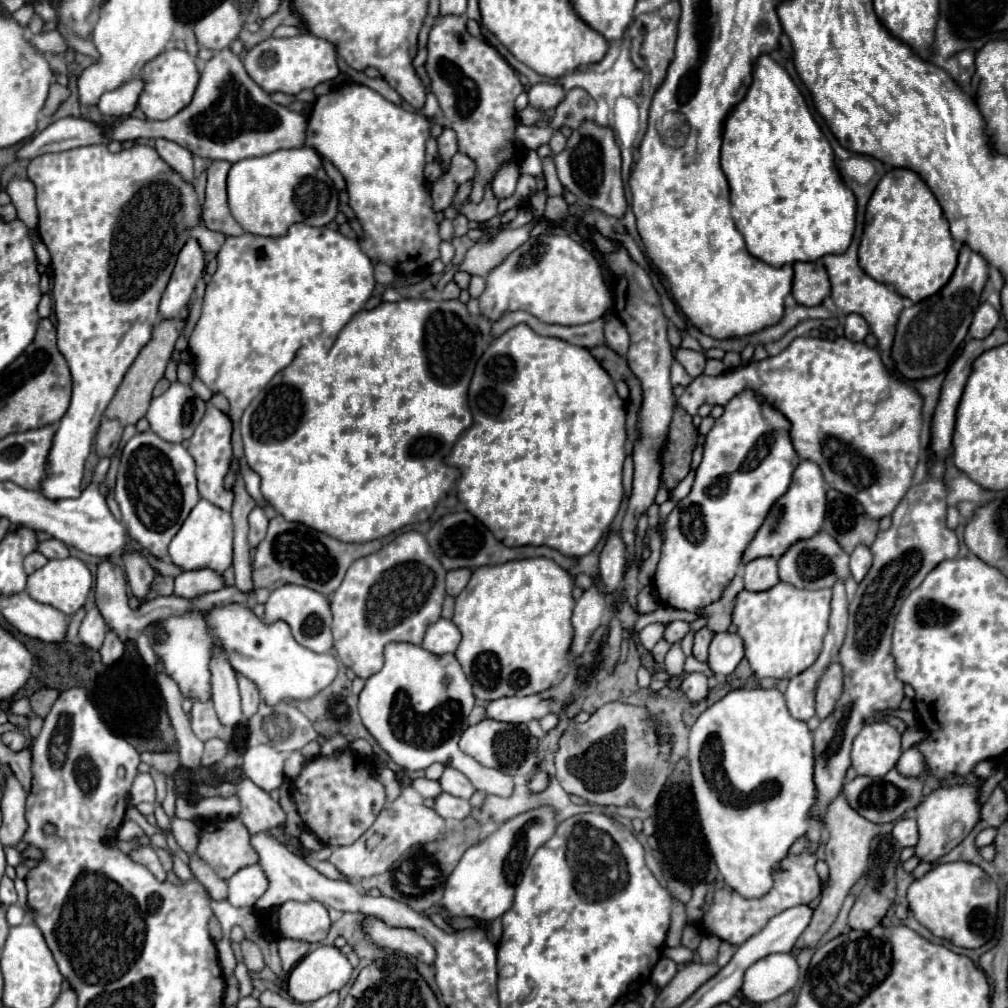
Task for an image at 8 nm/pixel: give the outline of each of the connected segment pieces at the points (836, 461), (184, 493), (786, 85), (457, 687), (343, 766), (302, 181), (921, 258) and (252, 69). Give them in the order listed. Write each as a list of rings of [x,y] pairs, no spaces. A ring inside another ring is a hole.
[[[801,336],[795,338],[777,356],[769,356],[761,362],[753,360],[743,368],[727,370],[719,376],[697,376],[685,388],[683,396],[677,400],[677,406],[695,416],[701,404],[707,402],[711,406],[725,406],[735,394],[743,390],[753,390],[761,394],[771,408],[779,410],[791,422],[789,434],[799,458],[819,464],[825,482],[831,488],[859,500],[867,516],[871,516],[873,520],[881,520],[883,516],[891,514],[905,496],[905,492],[911,488],[913,472],[921,454],[923,398],[909,382],[893,376],[885,368],[877,348],[869,348],[865,342],[847,340],[845,336],[835,340]]]
[[[151,430],[135,434],[123,448],[115,498],[123,514],[121,522],[131,538],[151,556],[165,558],[171,538],[177,534],[191,508],[199,502],[193,456],[183,444],[165,442]]]
[[[763,54],[753,64],[753,80],[745,98],[733,106],[727,116],[721,146],[721,168],[731,188],[731,216],[737,230],[743,234],[747,250],[771,264],[815,262],[825,254],[843,254],[851,244],[855,230],[855,196],[843,184],[835,166],[835,154],[829,140],[813,120],[805,98],[769,54]]]
[[[387,644],[385,666],[367,678],[359,694],[359,714],[363,726],[377,740],[377,744],[391,756],[395,764],[405,770],[427,770],[439,762],[463,772],[477,790],[485,794],[509,796],[513,792],[513,778],[481,766],[471,756],[459,750],[459,738],[469,728],[467,716],[475,706],[471,682],[453,654],[435,656],[415,644]]]
[[[349,750],[339,756],[315,758],[307,762],[301,774],[293,780],[291,796],[303,824],[325,846],[353,844],[367,828],[371,828],[385,806],[385,788],[375,778],[371,764],[355,758]]]
[[[291,148],[291,150],[275,150],[265,156],[245,158],[235,162],[227,176],[227,194],[229,194],[229,208],[235,220],[243,226],[245,232],[257,236],[283,236],[287,228],[295,222],[303,222],[309,226],[325,226],[329,224],[339,206],[337,188],[329,182],[321,158],[313,148]]]
[[[907,168],[889,170],[867,204],[859,266],[873,280],[893,286],[911,302],[933,296],[947,284],[957,264],[957,248],[945,222],[937,198],[917,172]]]
[[[309,32],[293,36],[293,38],[267,38],[253,46],[243,60],[247,74],[269,94],[285,92],[299,94],[301,90],[315,88],[319,82],[333,80],[339,74],[337,52],[335,46],[323,38],[317,38]]]

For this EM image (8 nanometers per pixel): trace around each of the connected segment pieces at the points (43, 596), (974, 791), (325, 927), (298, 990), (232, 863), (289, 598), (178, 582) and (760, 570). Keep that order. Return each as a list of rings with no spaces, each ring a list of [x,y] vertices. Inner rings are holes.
[[[65,558],[65,560],[49,560],[43,568],[35,570],[29,578],[27,578],[27,594],[41,602],[41,604],[49,604],[57,610],[61,610],[67,616],[73,616],[87,600],[87,594],[91,592],[93,586],[93,576],[87,570],[87,566],[79,560],[79,558]]]
[[[961,784],[961,786],[941,786],[929,796],[923,798],[923,802],[915,808],[915,820],[919,826],[919,840],[915,844],[915,856],[921,862],[937,862],[945,854],[949,854],[979,822],[979,810],[981,804],[977,802],[979,788]],[[959,822],[963,826],[961,832],[951,832],[951,824]]]
[[[285,902],[279,908],[279,932],[283,938],[295,938],[309,944],[321,942],[329,932],[331,920],[327,908],[317,902]]]
[[[319,946],[309,952],[287,978],[287,992],[299,1004],[311,1004],[329,992],[341,990],[351,978],[353,966],[335,946]]]
[[[237,818],[211,820],[199,840],[199,856],[219,874],[219,878],[227,880],[237,870],[257,864],[255,850],[249,844],[249,832]]]
[[[285,584],[271,592],[269,600],[265,602],[265,620],[271,624],[271,620],[285,620],[291,626],[291,632],[295,640],[313,650],[313,652],[329,652],[333,648],[331,638],[331,608],[327,596],[297,584]]]
[[[211,568],[185,570],[175,578],[175,594],[183,598],[199,598],[207,592],[217,592],[225,586],[223,576]]]
[[[761,556],[745,564],[745,588],[753,592],[761,592],[773,588],[779,582],[777,576],[777,560],[771,556]]]

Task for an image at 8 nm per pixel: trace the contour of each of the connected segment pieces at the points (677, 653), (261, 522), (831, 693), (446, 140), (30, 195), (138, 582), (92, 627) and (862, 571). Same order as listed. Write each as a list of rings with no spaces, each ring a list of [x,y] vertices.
[[[673,644],[671,650],[665,656],[665,668],[671,676],[679,676],[683,674],[683,662],[685,662],[685,654],[681,650],[681,644]]]
[[[255,506],[249,514],[249,544],[255,548],[259,544],[259,540],[263,540],[263,536],[267,534],[267,524],[269,518],[265,516],[263,508]]]
[[[833,662],[817,686],[817,718],[819,720],[827,718],[833,712],[841,696],[841,690],[843,690],[843,668],[839,662]]]
[[[443,130],[443,136],[439,136],[437,142],[439,142],[439,156],[443,158],[443,164],[447,170],[451,156],[457,152],[457,136],[451,130]]]
[[[13,176],[7,184],[7,194],[11,196],[11,204],[17,208],[19,220],[35,230],[37,228],[37,208],[35,208],[35,186],[27,178]]]
[[[135,550],[135,552],[125,552],[123,562],[125,562],[129,586],[133,588],[133,594],[143,602],[143,598],[153,582],[153,576],[155,576],[155,572],[151,568],[151,560],[145,556],[145,552]]]
[[[91,608],[79,628],[79,640],[91,650],[99,650],[103,644],[105,632],[107,632],[107,624],[105,624],[103,616],[99,616],[97,608]]]
[[[857,546],[855,548],[855,552],[851,554],[851,574],[853,574],[853,578],[857,580],[857,582],[861,582],[863,578],[865,578],[865,574],[869,572],[869,568],[871,568],[871,562],[873,562],[873,554],[871,554],[871,550],[867,548],[867,546]]]

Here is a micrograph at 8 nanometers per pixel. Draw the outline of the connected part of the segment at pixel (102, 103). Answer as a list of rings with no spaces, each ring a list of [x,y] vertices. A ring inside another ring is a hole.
[[[131,80],[117,90],[105,92],[99,98],[97,106],[99,106],[101,114],[107,114],[107,116],[117,116],[117,118],[129,116],[137,106],[141,90],[143,90],[143,82],[141,80]]]

